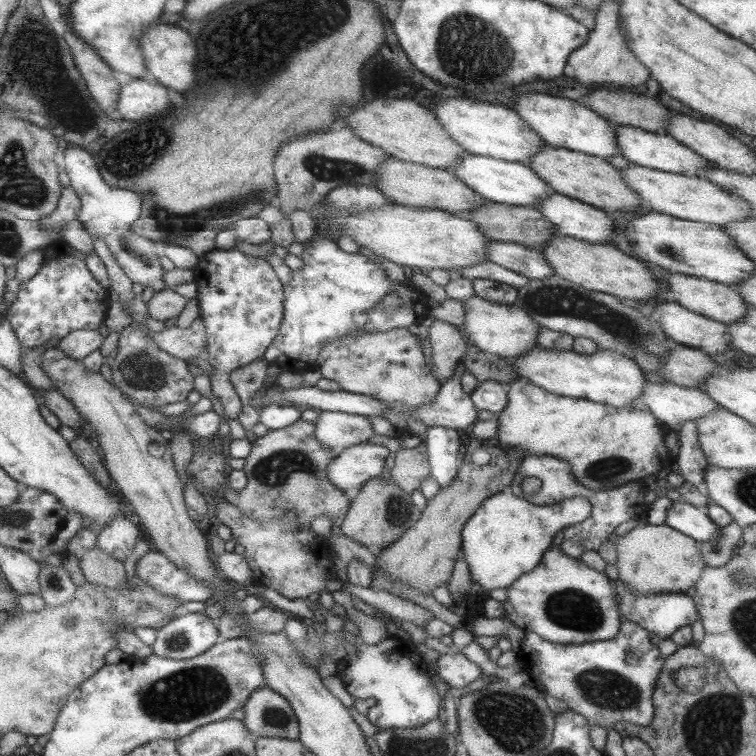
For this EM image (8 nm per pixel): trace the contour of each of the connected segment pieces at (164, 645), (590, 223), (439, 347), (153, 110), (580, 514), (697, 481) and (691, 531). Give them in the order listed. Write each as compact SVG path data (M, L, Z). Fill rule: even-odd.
M196 612L179 614L159 627L153 653L178 660L200 656L222 639L215 621Z
M554 191L546 199L538 201L535 207L544 214L546 220L557 227L558 235L574 237L589 243L608 244L606 240L612 240L615 230L612 215L604 214L603 210L577 198Z
M434 320L429 327L429 338L433 354L431 372L443 383L463 361L468 343L457 326L442 320Z
M152 78L134 79L121 87L116 114L124 120L140 120L170 110L168 90Z
M509 490L486 498L485 502L482 502L475 514L466 522L461 533L461 548L468 563L471 578L482 585L482 589L487 593L494 588L507 589L522 574L534 570L534 567L539 565L543 554L559 540L566 527L583 522L588 516L590 516L590 502L584 498L565 498L553 506L532 504L524 498L515 496Z
M686 421L677 428L680 440L679 453L675 459L685 481L693 486L702 486L708 471L706 455L700 448L698 424Z
M681 500L670 506L665 524L698 543L714 541L721 534L721 527L715 524L707 513Z

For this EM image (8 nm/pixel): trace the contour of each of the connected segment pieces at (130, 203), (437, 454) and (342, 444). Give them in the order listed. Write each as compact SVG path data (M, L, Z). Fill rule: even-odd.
M70 142L67 144L64 151L64 170L66 171L71 187L76 191L78 197L81 200L81 209L78 215L78 219L82 222L84 228L92 235L104 239L106 246L110 249L110 252L116 257L118 265L126 272L128 278L132 282L138 282L148 288L152 288L154 293L160 292L160 290L166 289L166 283L164 283L164 268L160 263L160 257L154 251L154 241L143 237L142 235L134 233L130 226L134 220L138 220L141 213L142 198L138 192L132 192L132 190L114 188L101 177L101 172L98 170L98 165L95 163L95 156L92 153L82 150L80 146L76 146L76 143Z
M431 426L423 438L426 440L431 478L434 478L441 488L450 486L465 460L460 454L460 433L453 428Z
M320 412L316 420L315 437L324 445L337 452L360 443L368 443L374 429L369 416L347 412Z

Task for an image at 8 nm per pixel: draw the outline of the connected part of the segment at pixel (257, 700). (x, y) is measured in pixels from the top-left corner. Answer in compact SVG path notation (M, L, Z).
M268 686L254 690L242 709L242 722L254 738L271 736L297 740L301 733L292 705Z

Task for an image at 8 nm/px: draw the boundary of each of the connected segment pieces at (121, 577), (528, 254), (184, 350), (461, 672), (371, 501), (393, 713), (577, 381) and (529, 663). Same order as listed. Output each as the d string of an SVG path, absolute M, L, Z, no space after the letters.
M97 547L84 553L80 568L87 581L110 589L116 589L126 581L123 562Z
M486 241L486 259L508 270L523 274L529 280L540 280L556 275L542 250L514 242Z
M200 316L188 328L180 328L175 324L164 327L160 332L147 330L147 333L160 350L176 358L187 361L207 354L207 334Z
M450 650L436 662L439 676L453 689L461 689L483 676L483 670L466 655Z
M374 478L353 493L351 506L341 529L345 536L376 551L390 547L406 533L406 530L415 526L421 517L421 512L412 503L411 496L394 485L392 480Z
M356 626L345 629L347 641L356 647L356 654L348 654L339 662L334 679L340 678L353 698L366 699L371 703L367 719L373 729L416 728L438 719L442 700L426 669L427 661L416 654L412 640L389 636L378 644L366 644L359 636Z
M536 345L524 355L512 358L509 363L512 363L519 377L526 378L548 392L616 408L630 405L630 402L642 398L642 391L646 385L644 372L636 361L615 350L599 348L587 355L574 350L557 351Z
M622 620L620 631L612 640L579 645L553 643L539 634L526 631L526 639L517 656L518 662L525 667L526 675L532 676L543 692L566 702L570 711L582 714L591 726L614 727L618 721L648 726L654 720L654 689L665 658L660 655L658 645L651 641L651 632L632 621Z

